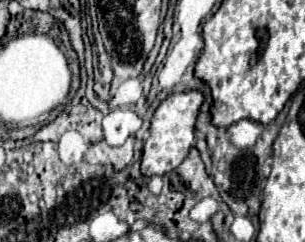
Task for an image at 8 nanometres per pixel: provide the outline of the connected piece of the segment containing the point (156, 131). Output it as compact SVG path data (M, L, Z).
M191 90L191 92L171 94L159 104L159 108L155 110L155 116L151 120L151 128L149 128L151 134L149 134L145 148L143 148L141 172L145 176L169 174L185 160L185 156L189 154L189 148L193 146L193 140L195 140L195 120L197 120L197 114L199 114L203 100L205 98L199 90Z

